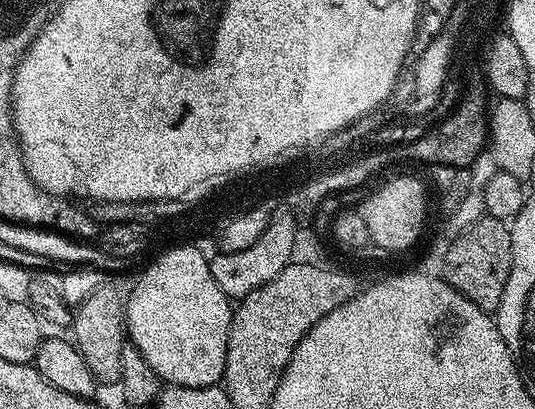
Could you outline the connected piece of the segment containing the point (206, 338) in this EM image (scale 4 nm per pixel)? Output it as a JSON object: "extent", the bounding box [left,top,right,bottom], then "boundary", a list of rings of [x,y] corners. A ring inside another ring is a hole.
{"extent":[126,246,233,387],"boundary":[[[178,246],[175,253],[168,254],[156,266],[145,265],[144,275],[137,280],[132,295],[126,298],[126,334],[131,345],[142,352],[146,364],[154,368],[159,378],[173,386],[215,387],[225,377],[226,344],[233,307],[222,288],[218,288],[208,263],[209,259],[202,252],[196,254],[192,248]]]}

